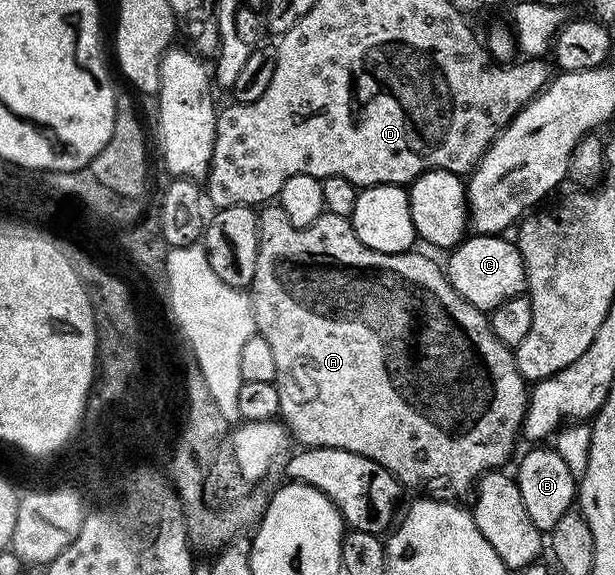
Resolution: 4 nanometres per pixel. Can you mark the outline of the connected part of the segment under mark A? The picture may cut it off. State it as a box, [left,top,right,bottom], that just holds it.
[250,203,530,502]

